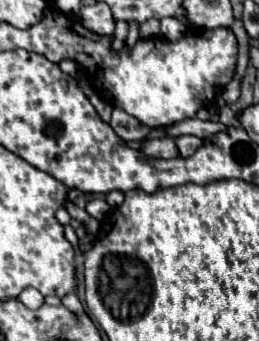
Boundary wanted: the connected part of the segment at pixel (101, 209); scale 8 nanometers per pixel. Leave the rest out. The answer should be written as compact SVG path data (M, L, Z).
M93 198L93 200L89 200L89 202L87 202L85 210L87 210L93 218L103 220L103 218L105 218L105 214L109 212L109 204L107 204L103 198Z

